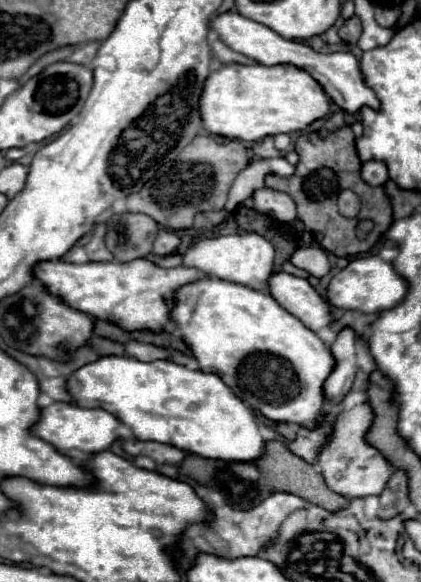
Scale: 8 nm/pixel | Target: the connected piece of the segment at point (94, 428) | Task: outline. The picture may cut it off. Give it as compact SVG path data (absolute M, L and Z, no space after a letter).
M52 403L50 407L42 409L40 421L32 427L32 431L40 439L52 443L60 451L80 449L86 453L100 453L100 451L110 449L110 445L118 439L116 437L118 425L120 425L120 421L104 409L88 409L88 407L80 407L76 403Z

